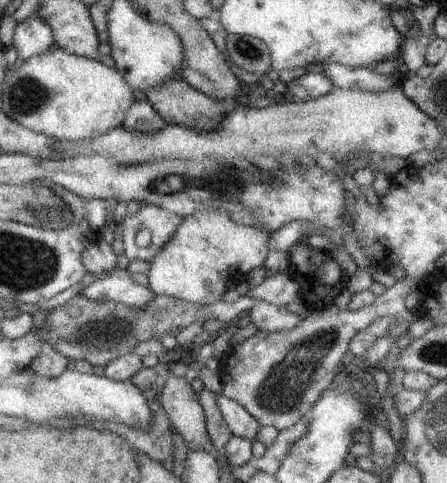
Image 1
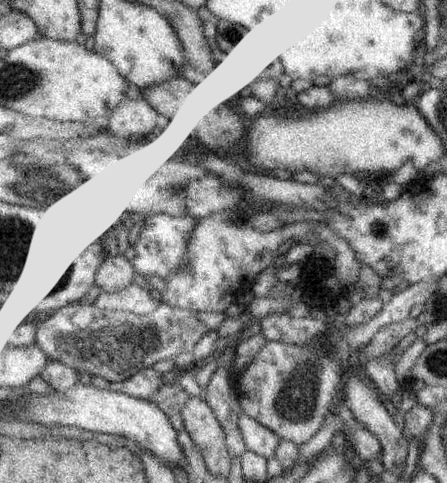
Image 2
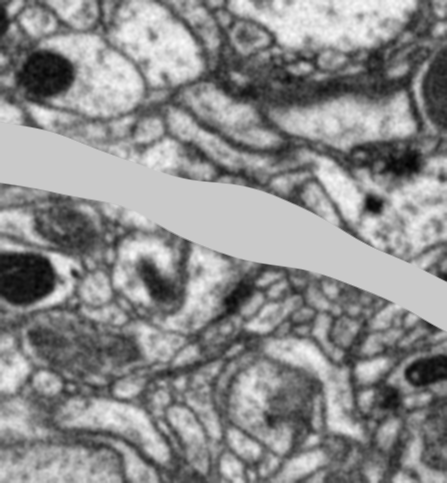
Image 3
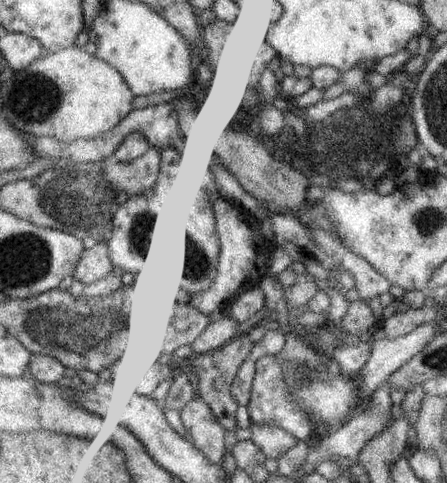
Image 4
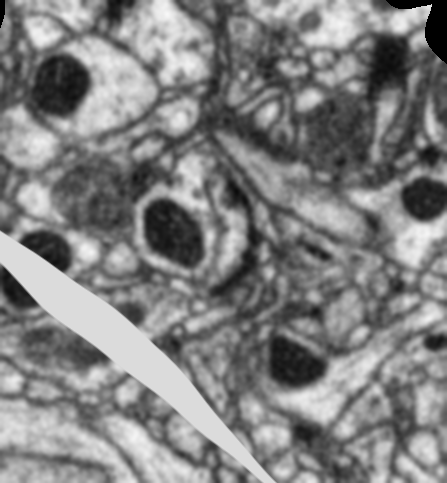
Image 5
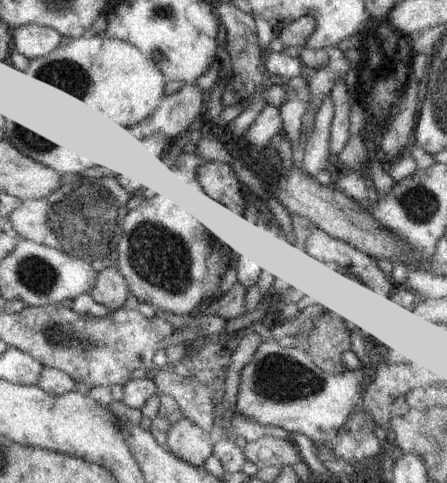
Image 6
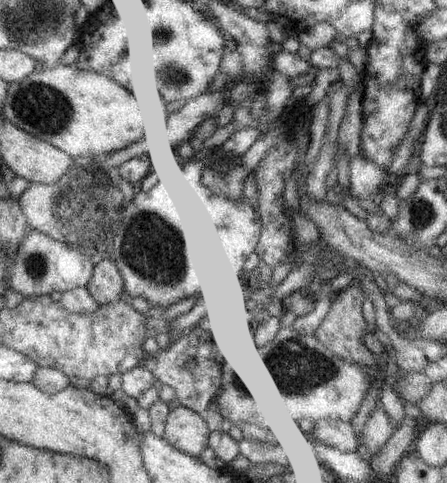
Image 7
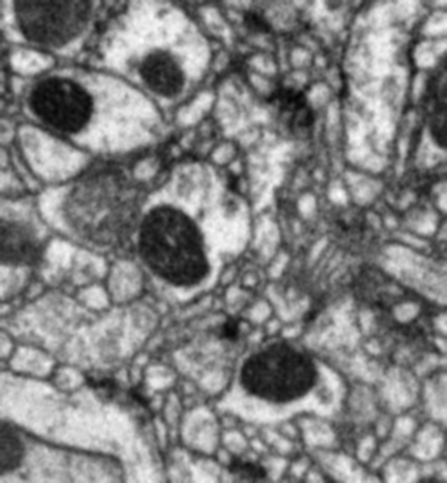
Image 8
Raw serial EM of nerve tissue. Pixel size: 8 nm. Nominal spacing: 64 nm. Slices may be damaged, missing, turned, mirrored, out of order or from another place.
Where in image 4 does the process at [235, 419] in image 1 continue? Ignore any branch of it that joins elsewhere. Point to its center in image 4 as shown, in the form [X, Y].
[274, 441]

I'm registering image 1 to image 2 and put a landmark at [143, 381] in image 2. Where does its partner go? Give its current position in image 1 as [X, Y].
[128, 368]

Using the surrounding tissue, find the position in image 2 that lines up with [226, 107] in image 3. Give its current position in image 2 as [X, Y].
[228, 131]

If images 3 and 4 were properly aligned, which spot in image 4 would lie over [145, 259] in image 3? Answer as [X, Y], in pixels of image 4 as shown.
[143, 223]

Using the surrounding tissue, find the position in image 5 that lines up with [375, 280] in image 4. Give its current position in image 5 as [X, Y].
[372, 262]

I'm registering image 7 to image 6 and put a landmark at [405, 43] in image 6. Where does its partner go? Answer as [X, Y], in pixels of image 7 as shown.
[414, 55]

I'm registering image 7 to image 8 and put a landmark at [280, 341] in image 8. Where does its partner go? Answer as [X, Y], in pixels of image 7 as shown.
[291, 338]

